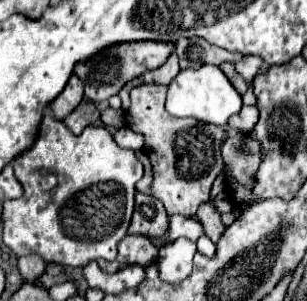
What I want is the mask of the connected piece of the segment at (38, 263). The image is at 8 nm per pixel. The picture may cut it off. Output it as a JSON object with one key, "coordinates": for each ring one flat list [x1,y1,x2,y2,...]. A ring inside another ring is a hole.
{"coordinates":[[24,255,18,259,18,269,28,281,36,281,38,277,42,277,46,273,46,267,48,263,42,261,38,255]]}

